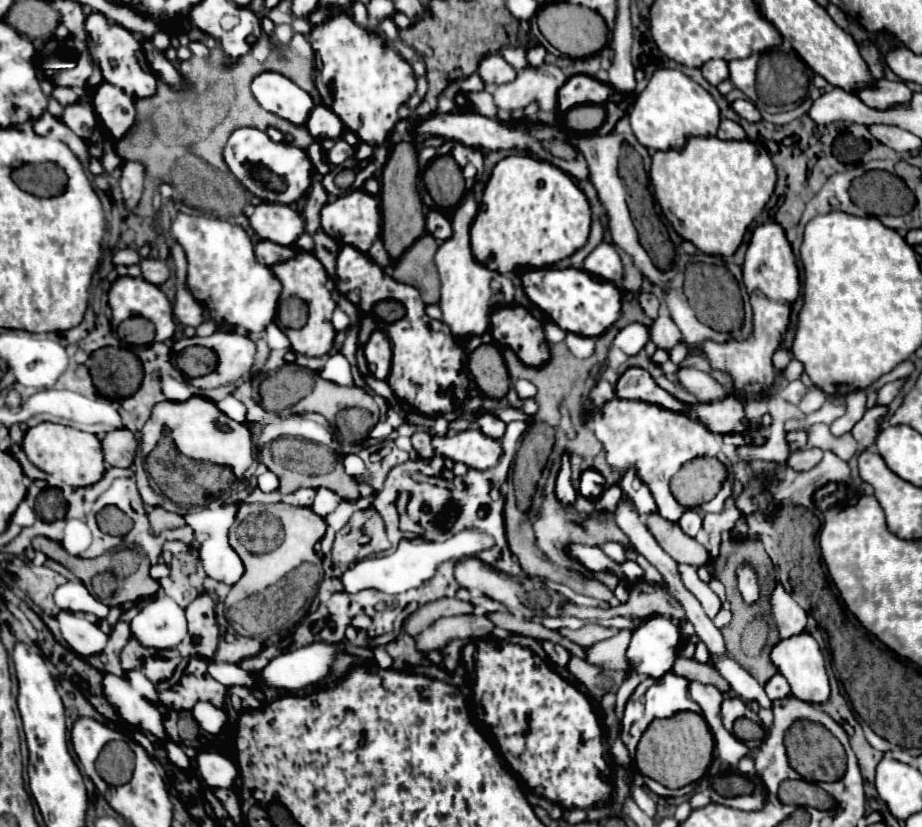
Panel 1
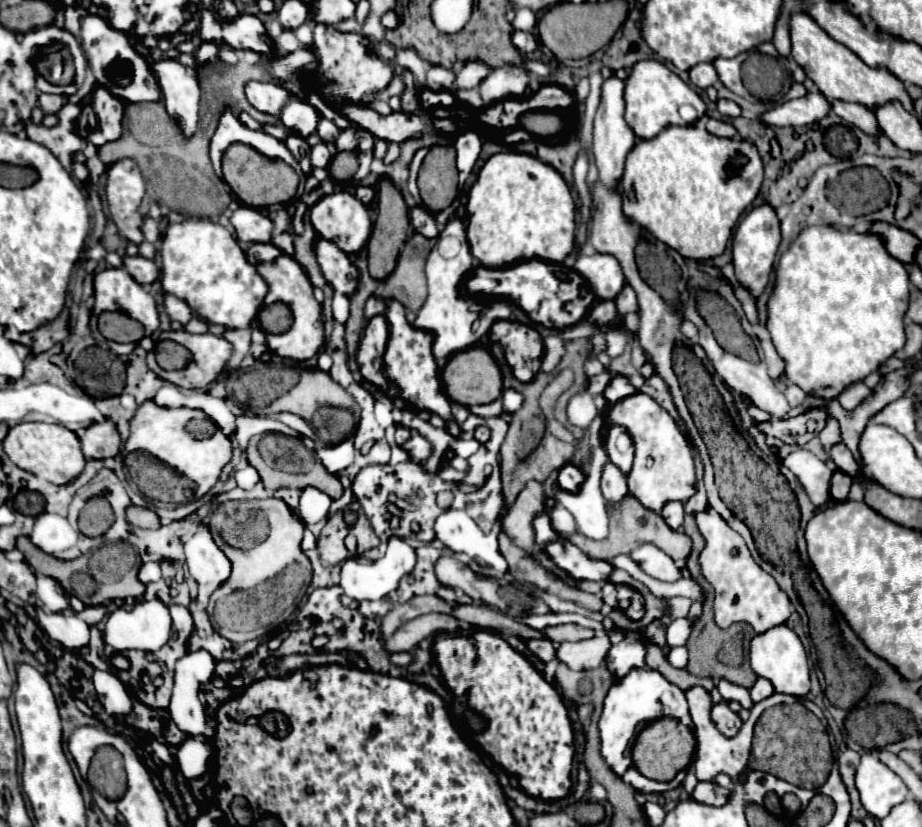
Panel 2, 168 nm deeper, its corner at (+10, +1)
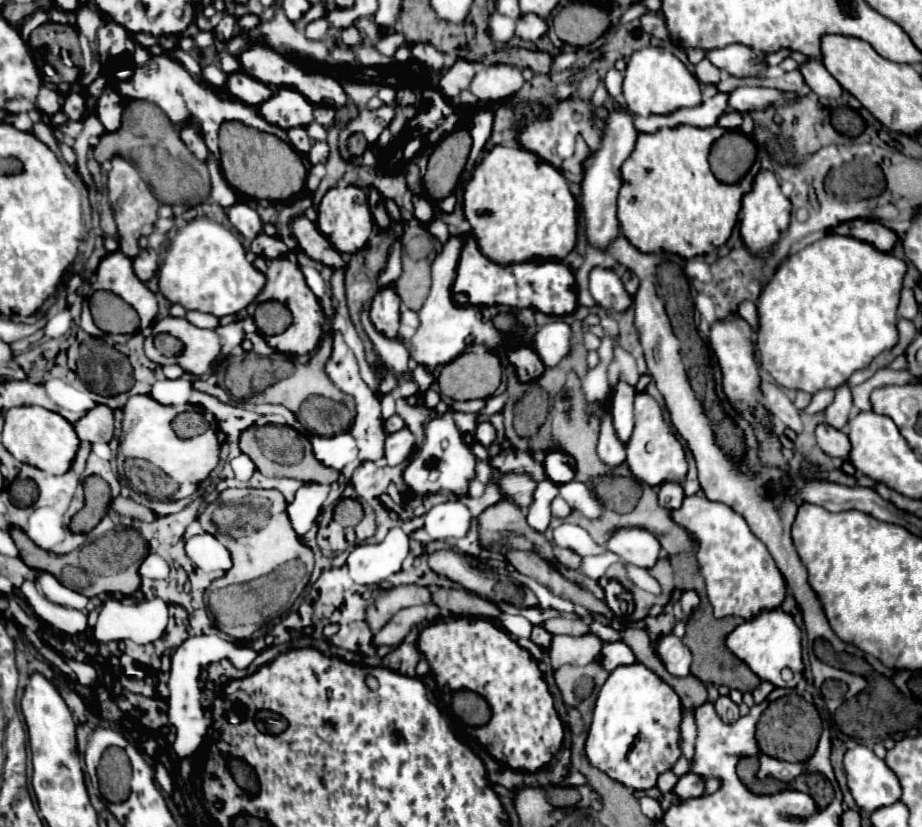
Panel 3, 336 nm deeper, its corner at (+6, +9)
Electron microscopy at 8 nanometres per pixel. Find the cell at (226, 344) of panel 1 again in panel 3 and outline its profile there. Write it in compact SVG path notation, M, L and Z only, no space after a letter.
M167 316L163 320L157 320L153 324L153 334L159 334L159 332L169 332L169 334L177 336L185 346L181 356L169 358L161 366L179 364L187 374L201 376L221 354L221 338L217 336L217 332L197 328L185 318Z

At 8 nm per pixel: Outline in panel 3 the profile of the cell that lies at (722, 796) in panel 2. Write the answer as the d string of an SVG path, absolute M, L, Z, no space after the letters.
M689 772L685 776L679 778L677 786L673 788L675 794L681 798L681 800L687 800L687 798L699 798L703 792L705 792L705 782L701 776Z

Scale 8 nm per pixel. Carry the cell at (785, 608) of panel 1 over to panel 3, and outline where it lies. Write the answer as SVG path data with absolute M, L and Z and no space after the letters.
M703 494L687 496L677 512L671 512L673 520L685 526L699 540L699 568L707 578L707 594L715 608L715 618L737 616L751 620L765 610L777 610L785 596L785 578L779 572L775 560L761 540L757 540L747 522L729 506L711 502Z

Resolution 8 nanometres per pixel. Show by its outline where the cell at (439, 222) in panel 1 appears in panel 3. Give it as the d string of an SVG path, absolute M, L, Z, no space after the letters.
M413 196L413 212L415 212L415 218L423 224L429 224L433 220L433 206L431 202L425 198L425 196Z

